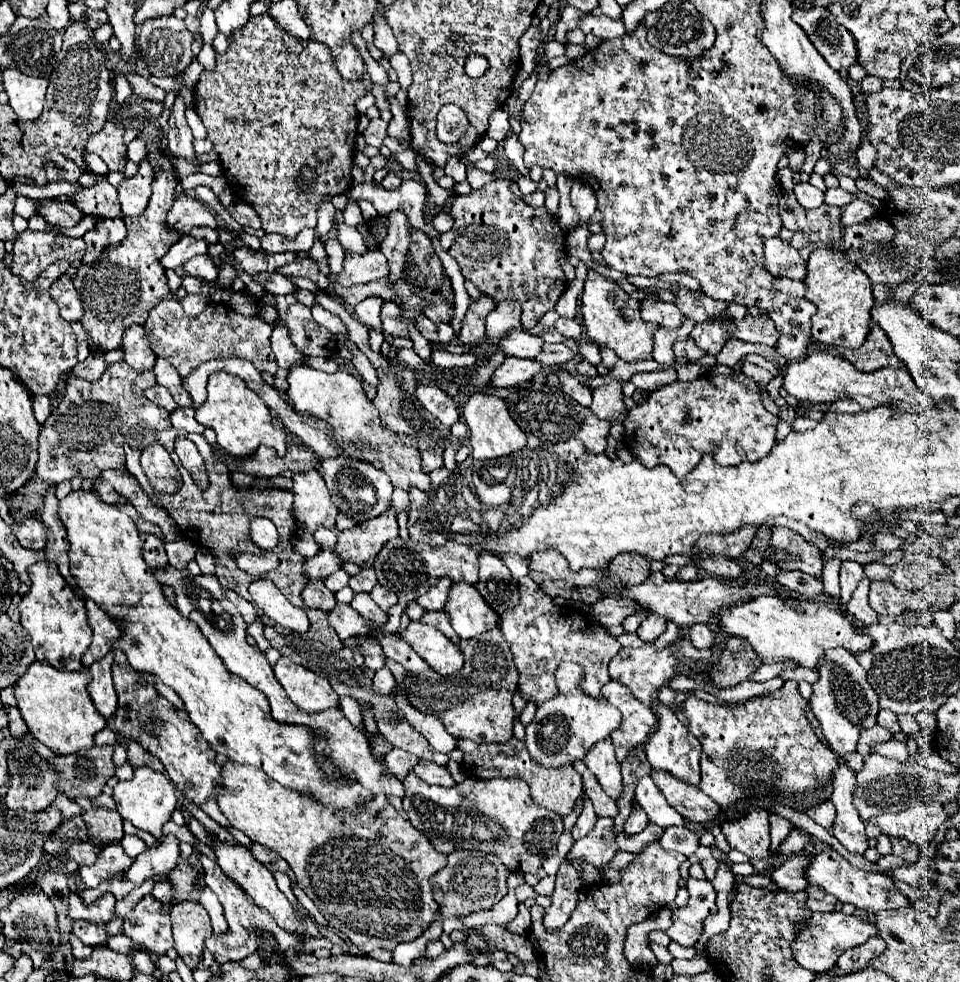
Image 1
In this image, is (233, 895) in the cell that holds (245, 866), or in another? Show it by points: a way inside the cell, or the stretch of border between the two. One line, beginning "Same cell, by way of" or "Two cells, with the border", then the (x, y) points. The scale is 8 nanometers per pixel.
Two cells, with the border (216, 863), (232, 881), (235, 881), (246, 891), (256, 905), (266, 910), (267, 914), (270, 914), (271, 918), (274, 918), (274, 921), (279, 926)

